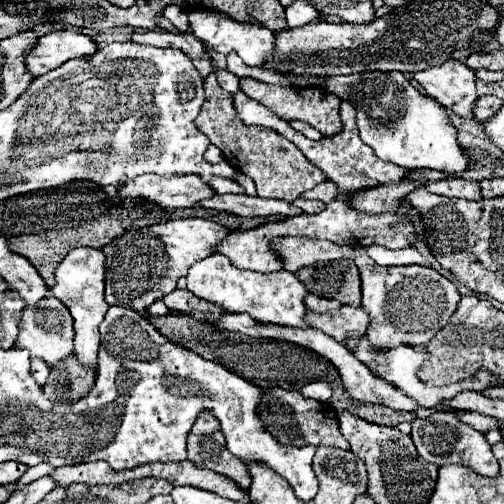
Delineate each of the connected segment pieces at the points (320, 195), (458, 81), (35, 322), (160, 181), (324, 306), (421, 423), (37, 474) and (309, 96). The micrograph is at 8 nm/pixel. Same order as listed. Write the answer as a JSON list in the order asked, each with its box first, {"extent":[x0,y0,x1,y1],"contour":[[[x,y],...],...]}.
[{"extent":[303,180,339,204],"contour":[[[323,180],[323,184],[319,184],[313,190],[307,190],[303,194],[303,198],[307,198],[307,200],[321,200],[325,204],[333,202],[337,196],[339,196],[339,188],[331,180]]]},{"extent":[413,60,477,120],"contour":[[[447,60],[439,66],[415,72],[413,80],[417,80],[425,94],[437,100],[441,106],[467,120],[473,120],[473,104],[477,100],[475,72],[467,64]]]},{"extent":[15,298,73,368],"contour":[[[41,298],[37,308],[25,306],[19,322],[19,336],[15,340],[15,348],[25,348],[31,352],[31,358],[43,358],[51,368],[55,362],[63,360],[73,350],[73,318],[63,302],[57,298]]]},{"extent":[119,174,215,208],"contour":[[[143,174],[129,180],[119,188],[121,198],[145,198],[163,208],[189,208],[195,202],[211,198],[215,194],[195,174],[187,176],[157,176]]]},{"extent":[303,292,341,312],"contour":[[[311,292],[305,294],[303,302],[305,302],[305,306],[307,306],[309,310],[313,310],[313,312],[333,312],[333,310],[337,310],[337,308],[341,306],[341,302],[337,302],[337,300],[319,298],[319,296],[311,294]]]},{"extent":[411,412,499,478],"contour":[[[433,412],[427,418],[415,418],[411,422],[411,438],[419,454],[435,466],[463,464],[473,468],[481,476],[493,478],[495,474],[499,474],[499,462],[491,452],[491,444],[485,440],[481,432],[463,424],[453,412]]]},{"extent":[17,464,53,488],"contour":[[[37,464],[37,466],[33,466],[33,468],[29,468],[23,476],[21,476],[21,480],[17,482],[17,488],[23,488],[23,484],[29,484],[29,482],[33,482],[33,480],[37,480],[37,478],[41,478],[41,476],[47,476],[47,474],[53,474],[53,466],[51,464]]]},{"extent":[241,78,341,136],"contour":[[[241,78],[241,90],[255,102],[267,106],[275,116],[291,122],[291,120],[303,120],[317,128],[323,136],[335,136],[341,132],[341,118],[339,118],[339,104],[341,100],[337,96],[329,96],[327,90],[321,90],[317,86],[311,88],[283,88],[283,86],[261,86],[259,80],[253,78]]]}]

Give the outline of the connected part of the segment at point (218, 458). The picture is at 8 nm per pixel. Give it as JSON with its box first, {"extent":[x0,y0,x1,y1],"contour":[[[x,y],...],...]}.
{"extent":[187,412,251,490],"contour":[[[209,412],[201,414],[193,430],[189,432],[187,460],[191,460],[199,468],[209,468],[217,474],[235,480],[235,484],[243,486],[245,490],[251,484],[251,478],[247,478],[249,474],[245,464],[227,450],[221,426]]]}

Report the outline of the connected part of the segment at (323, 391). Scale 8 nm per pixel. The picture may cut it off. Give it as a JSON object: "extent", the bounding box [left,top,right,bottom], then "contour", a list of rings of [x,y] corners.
{"extent":[299,382,331,402],"contour":[[[311,382],[307,386],[303,386],[299,390],[305,398],[311,398],[311,400],[321,400],[321,402],[327,402],[331,398],[331,386],[327,386],[327,382]]]}

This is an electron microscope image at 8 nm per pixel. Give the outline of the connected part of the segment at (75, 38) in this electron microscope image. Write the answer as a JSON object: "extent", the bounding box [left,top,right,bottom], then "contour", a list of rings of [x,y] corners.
{"extent":[25,30,97,76],"contour":[[[57,30],[41,36],[37,44],[27,52],[25,62],[33,76],[43,76],[71,58],[91,56],[95,52],[97,44],[91,36],[75,30]]]}

